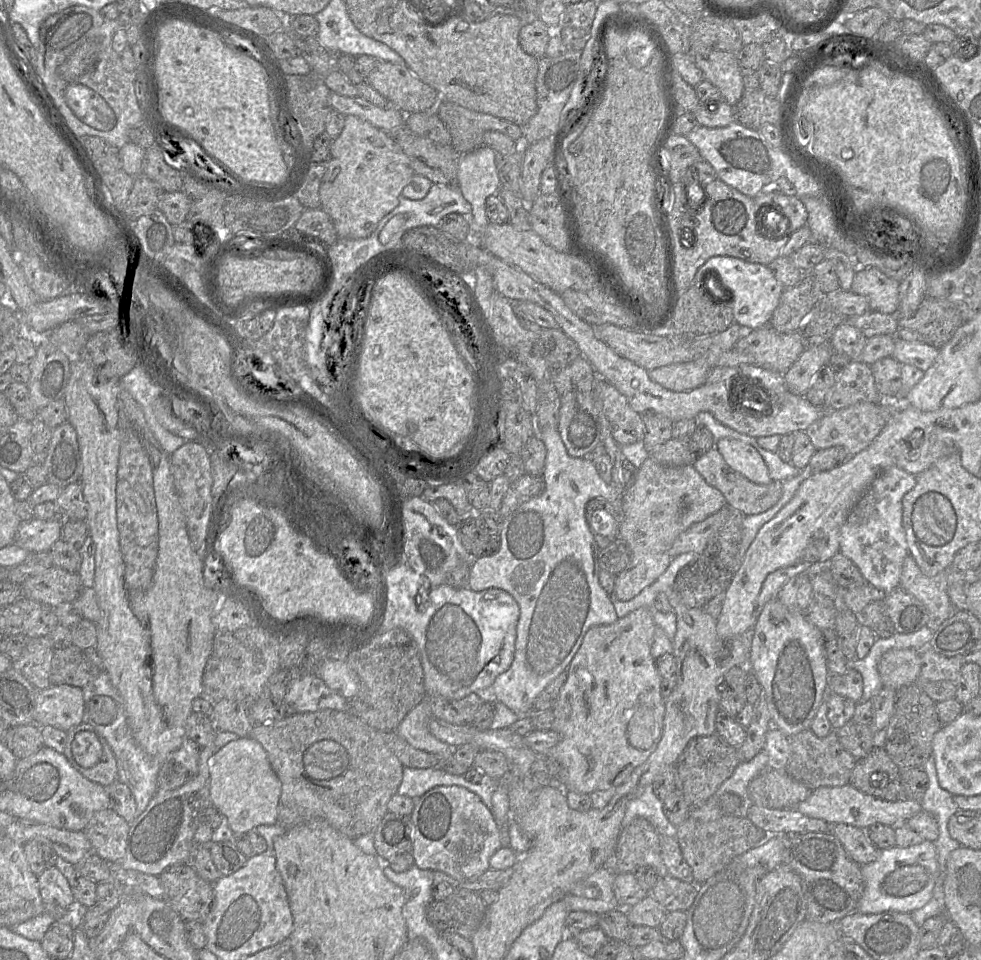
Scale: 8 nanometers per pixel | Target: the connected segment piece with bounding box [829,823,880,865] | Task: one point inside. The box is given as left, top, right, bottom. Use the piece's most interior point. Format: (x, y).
(855, 841)

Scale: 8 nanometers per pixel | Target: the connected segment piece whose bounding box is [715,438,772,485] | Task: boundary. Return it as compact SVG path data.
M722 438L715 443L726 464L751 482L766 485L772 482L766 463L751 445L737 439Z

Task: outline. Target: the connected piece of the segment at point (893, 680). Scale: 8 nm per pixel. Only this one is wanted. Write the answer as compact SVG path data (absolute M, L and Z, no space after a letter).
M890 649L878 661L883 687L897 690L915 683L921 670L921 650Z

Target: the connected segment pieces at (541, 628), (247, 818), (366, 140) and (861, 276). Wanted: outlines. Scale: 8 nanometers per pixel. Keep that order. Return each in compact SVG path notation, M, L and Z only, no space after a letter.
M536 425L536 433L533 435L535 437L538 437L544 444L545 449L546 449L546 457L545 457L545 462L544 462L544 467L543 467L543 471L541 474L542 480L543 480L543 490L542 492L536 496L531 498L530 500L524 502L523 504L521 504L514 512L512 512L507 518L503 518L503 523L502 523L502 528L501 531L499 532L499 549L498 551L491 555L491 556L484 556L484 557L480 557L480 558L476 558L472 560L472 564L470 566L470 572L469 572L469 580L468 580L468 587L476 592L479 591L483 591L485 589L489 589L489 588L499 588L502 589L506 592L508 592L514 599L515 601L518 603L519 605L519 609L520 609L520 614L519 614L519 619L518 619L518 623L517 623L517 627L516 627L516 641L515 641L515 650L514 650L514 657L513 657L513 661L511 663L511 666L509 667L509 669L507 671L505 671L504 673L500 674L499 676L497 676L497 678L495 679L494 683L492 684L492 693L493 693L493 700L497 701L497 702L501 702L503 704L505 704L510 710L512 710L513 712L515 712L518 715L529 715L532 711L532 706L534 703L534 700L536 699L536 697L546 688L546 686L548 684L550 684L559 674L561 674L562 672L565 672L571 662L571 660L573 659L574 655L576 654L576 652L578 651L583 638L585 636L585 634L587 633L587 631L595 626L603 626L603 625L609 625L614 623L617 619L617 613L615 611L614 605L613 605L613 598L607 594L607 592L601 587L600 583L599 583L599 572L600 572L600 568L599 568L599 564L598 564L598 555L599 555L599 547L593 537L593 534L589 528L589 525L587 523L587 519L585 516L585 506L586 503L593 499L593 498L602 498L605 499L606 501L608 501L609 503L611 503L614 506L614 512L617 514L618 516L618 525L619 525L619 520L620 520L620 497L621 497L621 493L618 491L617 488L615 488L611 483L606 483L604 482L598 475L596 469L595 469L595 465L592 461L588 461L585 460L584 458L574 458L568 455L566 448L560 438L559 432L557 431L557 428L539 428L537 430L537 425Z
M249 736L229 742L210 758L209 795L213 808L227 819L233 833L277 823L281 783L262 745Z
M347 115L341 134L333 140L330 147L327 170L319 189L321 208L331 217L338 239L368 237L380 220L396 208L403 188L414 174L408 157L390 133L359 117Z
M876 267L857 271L851 291L864 296L871 311L896 315L899 306L899 284Z

